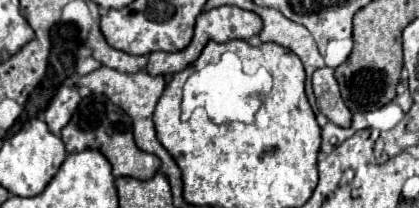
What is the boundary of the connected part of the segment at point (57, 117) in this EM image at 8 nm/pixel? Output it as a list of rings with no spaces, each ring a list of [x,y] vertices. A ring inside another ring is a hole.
[[[60,86],[60,90],[52,98],[52,102],[48,104],[48,110],[44,112],[44,122],[48,124],[52,134],[60,134],[60,130],[72,118],[78,102],[80,102],[80,94],[76,88]]]

